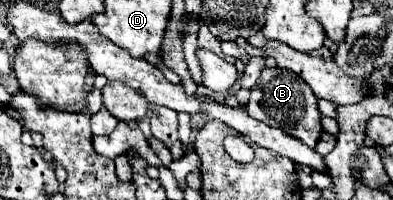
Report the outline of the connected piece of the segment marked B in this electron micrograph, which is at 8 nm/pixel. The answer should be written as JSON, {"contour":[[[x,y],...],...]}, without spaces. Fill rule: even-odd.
{"contour":[[[265,68],[261,72],[257,84],[251,88],[247,112],[255,120],[281,128],[283,132],[289,132],[289,136],[297,136],[297,140],[309,144],[309,148],[315,148],[321,136],[321,112],[317,108],[317,96],[313,96],[313,90],[309,84],[305,84],[305,80],[301,80],[301,76],[295,72],[285,72],[283,68]]]}

